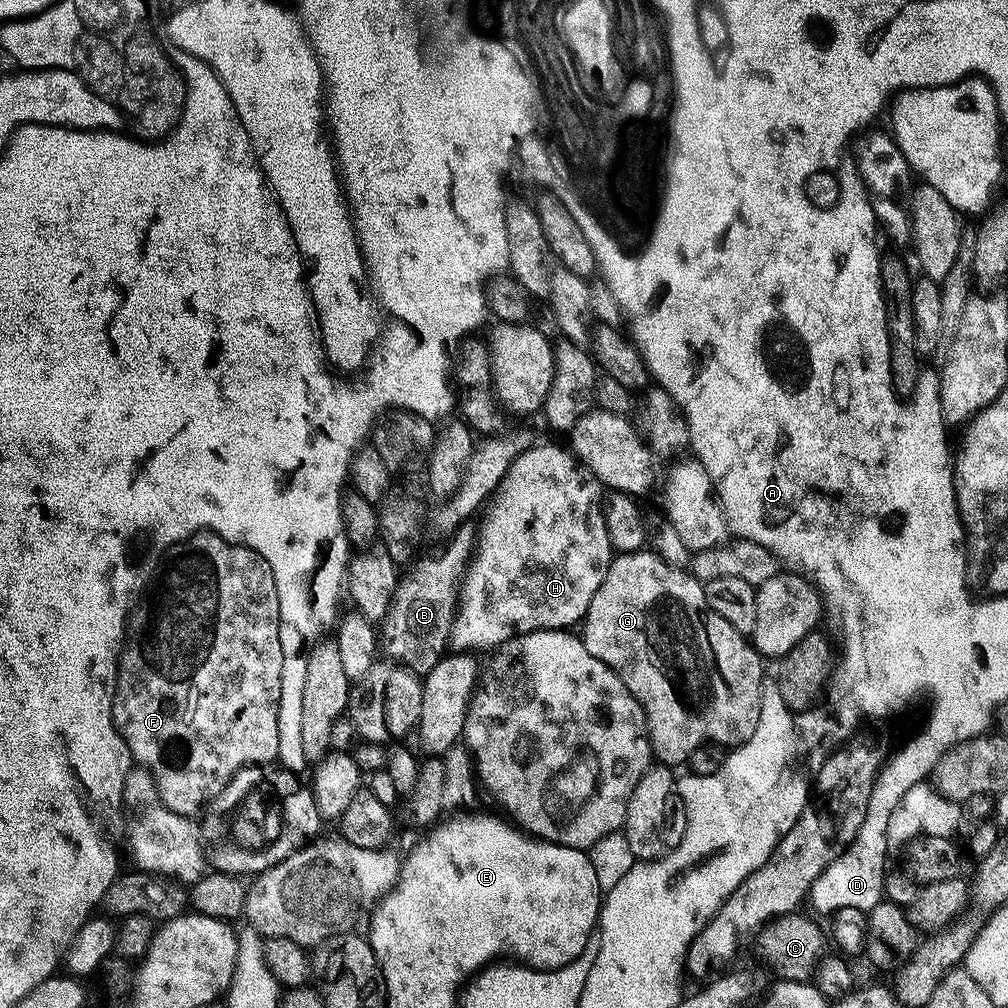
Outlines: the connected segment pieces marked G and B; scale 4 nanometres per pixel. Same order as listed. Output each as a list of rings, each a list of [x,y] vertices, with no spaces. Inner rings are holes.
[[[651,550],[635,552],[635,554],[620,554],[615,557],[606,574],[606,582],[602,582],[602,590],[594,594],[594,602],[590,602],[588,615],[582,621],[582,639],[586,650],[594,654],[606,666],[610,666],[622,678],[622,682],[630,690],[630,694],[642,705],[648,716],[648,737],[652,743],[652,755],[657,761],[668,766],[676,764],[687,765],[695,751],[708,745],[719,745],[725,750],[735,750],[748,744],[754,738],[758,730],[758,724],[762,718],[762,706],[764,705],[764,664],[759,652],[750,643],[749,637],[738,634],[726,618],[718,618],[714,610],[710,610],[710,602],[706,602],[704,584],[679,568],[671,568],[667,562]]]
[[[472,526],[460,527],[437,556],[417,559],[414,567],[403,573],[392,608],[382,623],[383,655],[388,655],[385,657],[391,663],[412,669],[421,678],[429,676],[444,660],[452,643],[460,586],[478,547],[477,529],[468,527]]]

